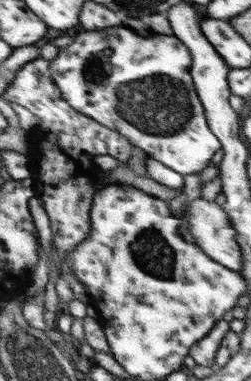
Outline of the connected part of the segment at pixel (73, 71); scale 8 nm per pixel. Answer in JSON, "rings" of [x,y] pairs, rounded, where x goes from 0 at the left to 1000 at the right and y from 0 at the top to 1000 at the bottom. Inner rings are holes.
{"rings":[[[494,66],[367,84],[319,84],[319,94],[303,94],[295,115],[275,115],[247,126],[239,142],[207,163],[211,197],[251,241],[255,257],[315,297],[375,310],[382,320],[398,320],[406,328],[430,331],[430,336],[446,336],[446,341],[462,341],[478,352],[506,357],[534,383],[554,386],[586,404],[594,420],[633,420],[645,430],[673,436],[685,446],[729,459],[781,457],[829,441],[841,428],[837,420],[853,415],[853,404],[888,388],[880,365],[837,339],[817,278],[793,255],[785,228],[769,213],[769,142],[753,121],[741,121],[741,113],[725,110],[725,102],[709,100],[693,84],[685,89],[614,89],[606,97],[582,100],[550,89],[546,81],[518,76],[514,68]]]}

